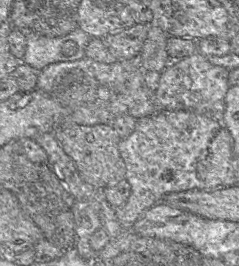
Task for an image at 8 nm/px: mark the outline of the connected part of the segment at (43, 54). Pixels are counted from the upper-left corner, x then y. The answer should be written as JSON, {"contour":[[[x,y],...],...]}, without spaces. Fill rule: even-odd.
{"contour":[[[79,27],[61,37],[47,37],[32,30],[24,31],[26,52],[22,62],[38,72],[50,64],[73,62],[85,57],[85,49],[91,40]]]}

